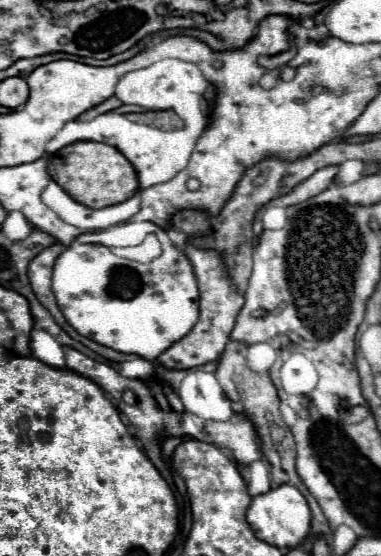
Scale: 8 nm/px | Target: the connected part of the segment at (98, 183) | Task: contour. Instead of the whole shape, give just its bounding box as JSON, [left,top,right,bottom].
[51,142,139,208]

